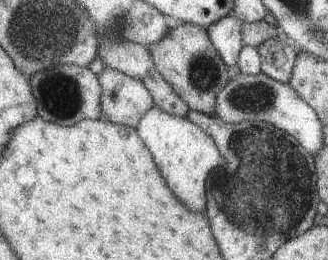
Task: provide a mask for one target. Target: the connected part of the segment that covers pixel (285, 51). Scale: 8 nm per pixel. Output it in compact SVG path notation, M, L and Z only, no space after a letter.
M277 38L262 43L258 51L262 56L262 72L278 81L290 84L298 51Z

